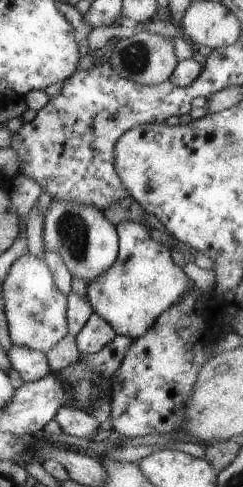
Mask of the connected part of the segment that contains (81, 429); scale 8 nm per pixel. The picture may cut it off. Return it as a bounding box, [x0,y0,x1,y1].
[53,405,100,440]

